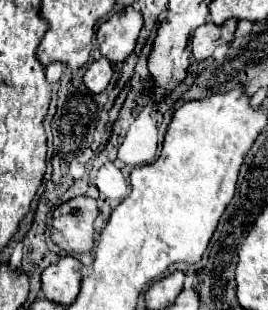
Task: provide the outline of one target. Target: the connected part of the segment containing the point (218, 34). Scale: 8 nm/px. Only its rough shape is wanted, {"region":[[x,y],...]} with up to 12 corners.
{"region":[[236,19],[204,23],[194,31],[192,55],[208,59],[234,39]]}

